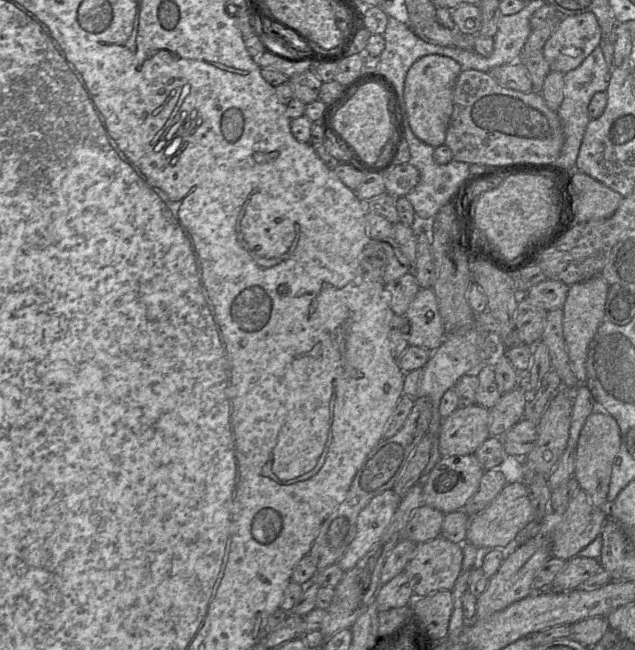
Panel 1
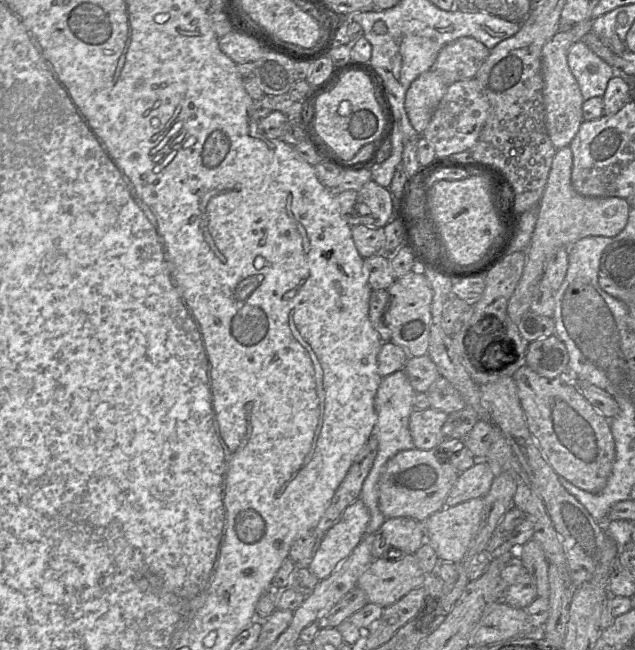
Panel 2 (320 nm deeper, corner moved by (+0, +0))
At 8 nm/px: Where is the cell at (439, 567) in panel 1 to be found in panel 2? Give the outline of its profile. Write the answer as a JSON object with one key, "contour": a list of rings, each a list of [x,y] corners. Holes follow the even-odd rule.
{"contour":[[[415,554],[395,560],[374,559],[359,577],[357,587],[365,592],[368,603],[385,608],[423,586],[426,573]]]}

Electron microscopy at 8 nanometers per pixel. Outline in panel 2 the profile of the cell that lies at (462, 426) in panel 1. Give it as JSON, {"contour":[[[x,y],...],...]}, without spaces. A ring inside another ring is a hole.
{"contour":[[[430,407],[425,410],[414,410],[409,419],[409,430],[415,448],[436,451],[445,439],[442,427],[447,418],[448,414],[445,412]]]}

